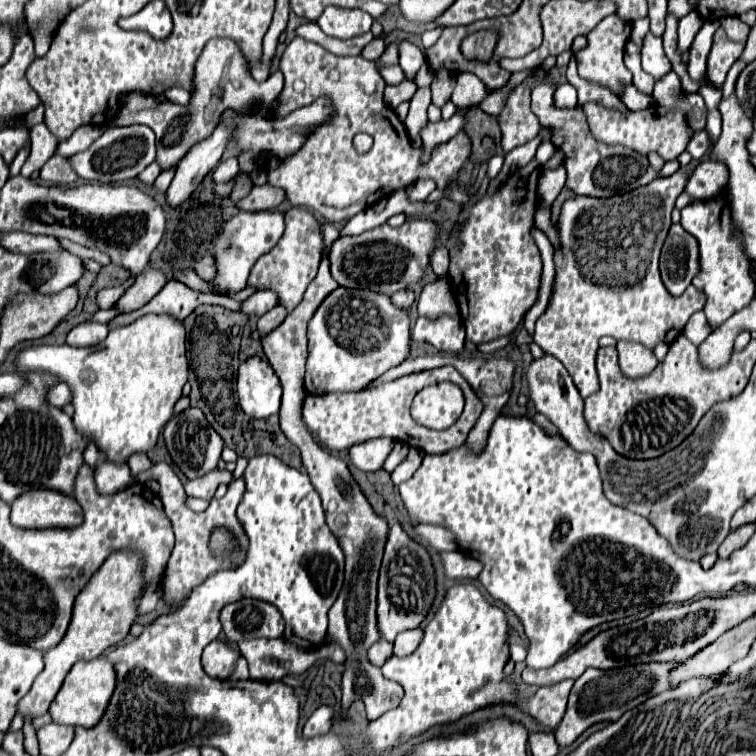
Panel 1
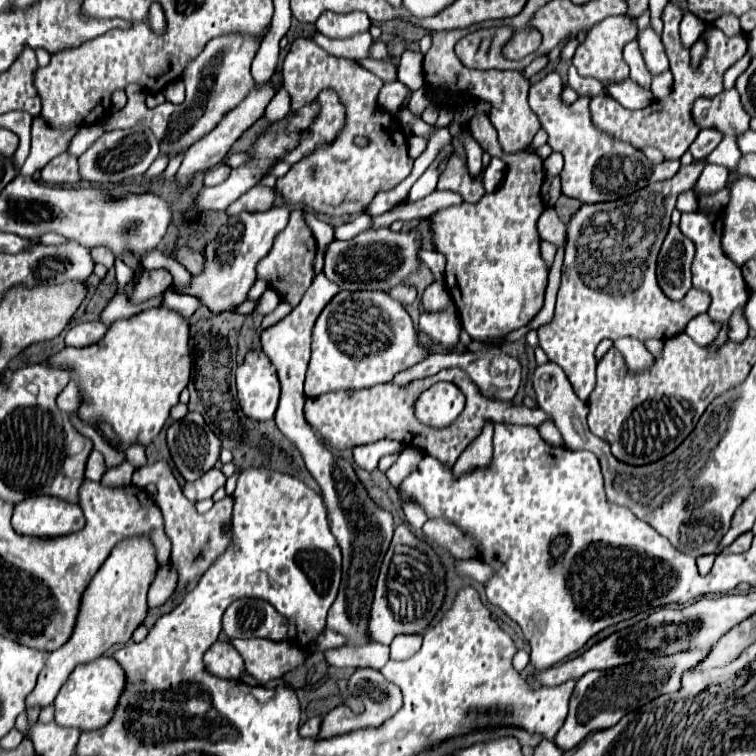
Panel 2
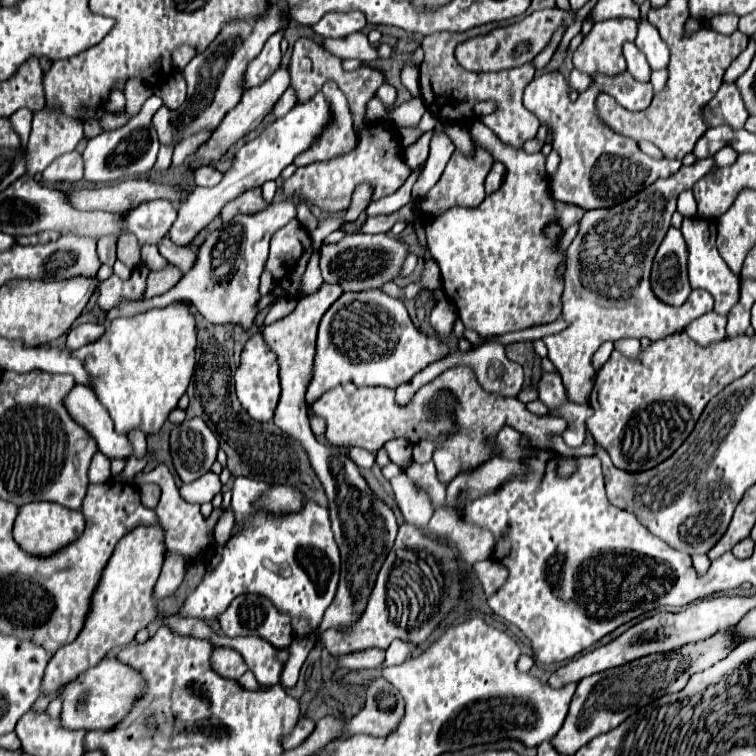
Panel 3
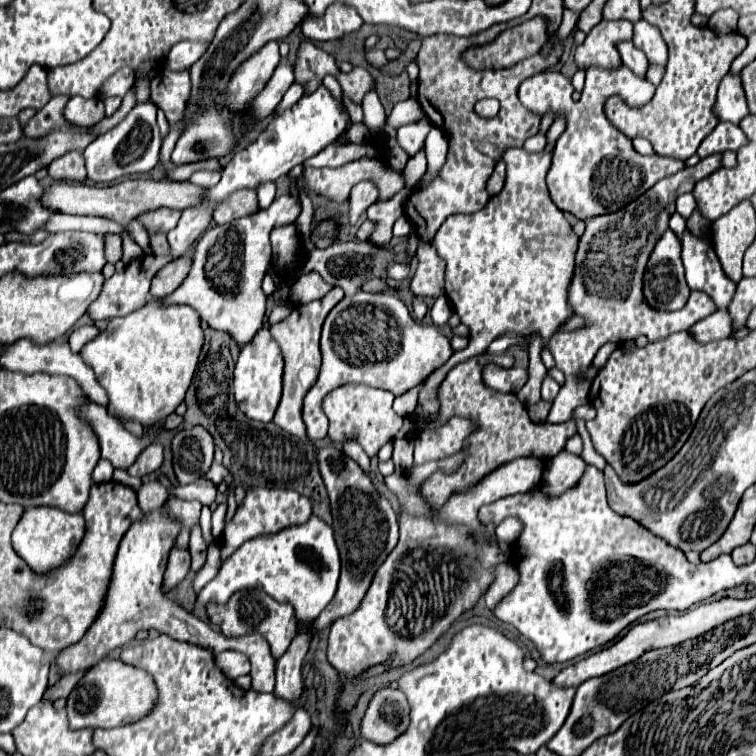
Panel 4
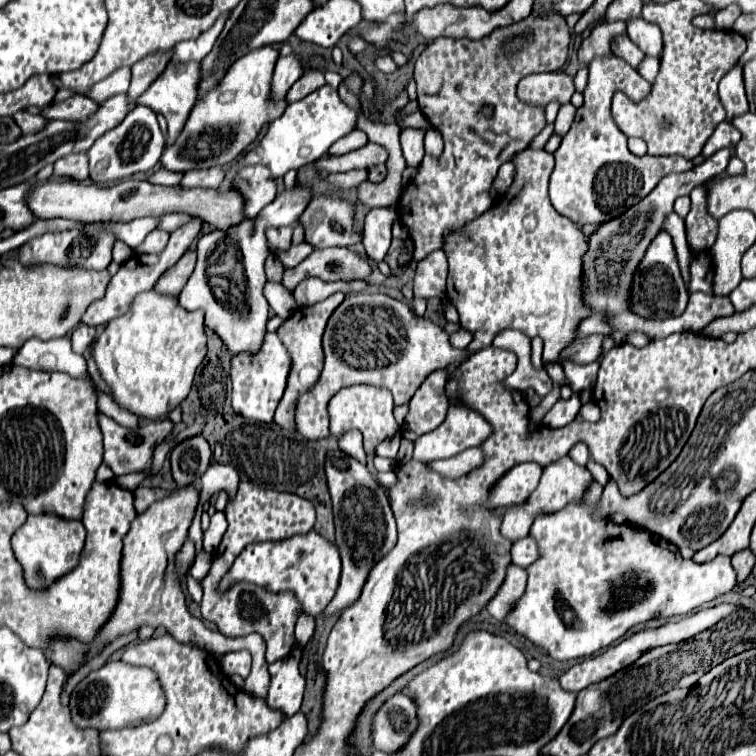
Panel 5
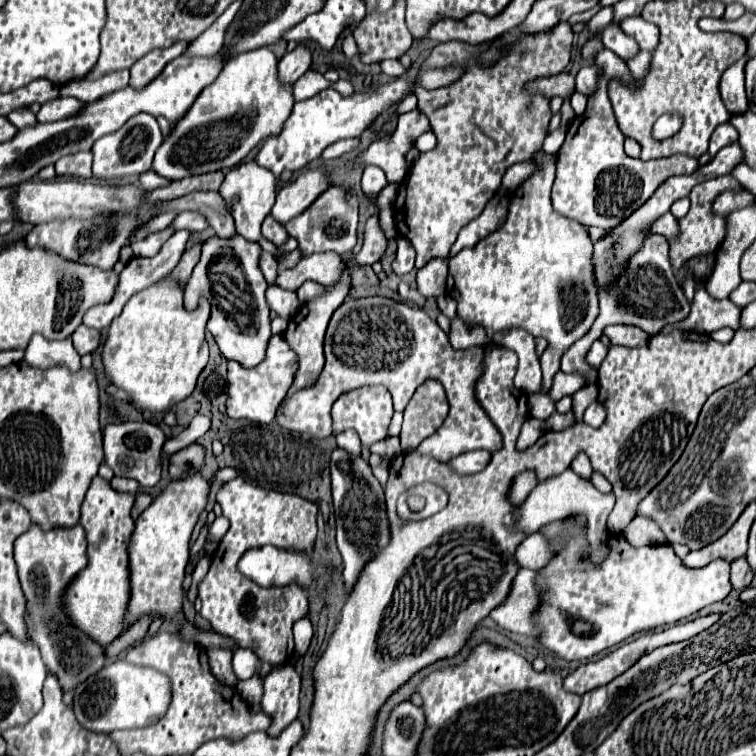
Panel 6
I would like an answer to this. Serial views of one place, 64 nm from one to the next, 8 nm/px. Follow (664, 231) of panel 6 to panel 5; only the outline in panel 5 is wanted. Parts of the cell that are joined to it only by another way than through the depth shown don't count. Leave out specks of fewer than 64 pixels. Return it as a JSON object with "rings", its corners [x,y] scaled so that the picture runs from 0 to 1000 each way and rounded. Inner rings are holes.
{"rings":[[[889,280],[889,283],[881,286],[881,291],[878,291],[878,296],[876,296],[876,304],[884,307],[884,310],[889,312],[901,362],[907,378],[910,380],[913,369],[913,331],[909,324],[905,291],[902,291],[897,283]]]}

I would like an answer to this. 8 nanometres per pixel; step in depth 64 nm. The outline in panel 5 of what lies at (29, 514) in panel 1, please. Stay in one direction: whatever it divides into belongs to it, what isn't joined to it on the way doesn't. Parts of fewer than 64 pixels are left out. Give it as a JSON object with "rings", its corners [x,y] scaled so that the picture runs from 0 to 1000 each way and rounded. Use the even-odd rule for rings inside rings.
{"rings":[[[37,683],[34,693],[16,709],[21,741],[32,754],[32,767],[40,780],[56,780],[71,772],[79,762],[95,757],[106,743],[114,701],[106,688],[74,688],[74,683]]]}

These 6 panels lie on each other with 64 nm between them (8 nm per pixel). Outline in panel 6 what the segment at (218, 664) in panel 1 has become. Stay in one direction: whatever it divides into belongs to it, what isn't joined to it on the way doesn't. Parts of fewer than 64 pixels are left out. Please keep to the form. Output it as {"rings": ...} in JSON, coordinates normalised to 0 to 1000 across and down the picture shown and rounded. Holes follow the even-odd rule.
{"rings":[[[315,857],[315,860],[310,862],[307,881],[310,881],[310,892],[315,894],[315,899],[328,899],[328,897],[333,897],[336,892],[344,892],[344,894],[349,897],[349,894],[354,894],[357,886],[362,884],[362,881],[357,881],[357,878],[347,876],[347,873],[336,868],[336,862],[320,860],[320,857]]]}

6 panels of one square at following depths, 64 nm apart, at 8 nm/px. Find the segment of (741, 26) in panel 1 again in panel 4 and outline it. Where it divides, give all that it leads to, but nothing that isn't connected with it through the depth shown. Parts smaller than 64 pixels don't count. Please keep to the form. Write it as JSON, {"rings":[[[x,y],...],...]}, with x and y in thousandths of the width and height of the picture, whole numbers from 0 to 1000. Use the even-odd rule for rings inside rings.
{"rings":[[[952,13],[952,16],[947,16],[947,19],[939,24],[937,34],[939,34],[942,40],[950,40],[950,42],[955,42],[955,45],[963,45],[963,42],[971,42],[971,40],[974,40],[974,29],[976,29],[974,13]]]}

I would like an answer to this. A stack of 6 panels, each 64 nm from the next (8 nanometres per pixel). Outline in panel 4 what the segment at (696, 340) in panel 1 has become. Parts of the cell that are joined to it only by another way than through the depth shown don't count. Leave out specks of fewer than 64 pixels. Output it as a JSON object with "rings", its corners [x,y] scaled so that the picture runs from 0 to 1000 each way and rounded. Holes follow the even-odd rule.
{"rings":[[[950,410],[942,418],[937,418],[931,426],[926,423],[926,429],[921,429],[915,434],[915,444],[923,452],[942,452],[942,450],[955,450],[966,444],[968,437],[968,421],[960,410]]]}

